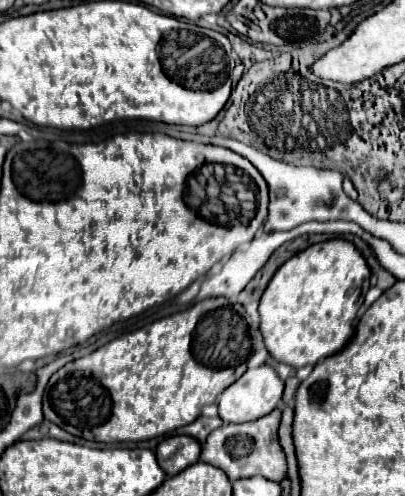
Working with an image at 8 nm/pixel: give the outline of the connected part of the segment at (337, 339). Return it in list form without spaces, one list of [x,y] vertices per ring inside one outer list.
[[[325,240],[289,258],[271,278],[259,304],[261,334],[273,360],[289,364],[293,368],[301,368],[307,364],[313,366],[321,358],[341,352],[355,334],[353,322],[357,318],[357,310],[365,302],[365,294],[369,290],[369,276],[371,270],[365,258],[349,240]]]

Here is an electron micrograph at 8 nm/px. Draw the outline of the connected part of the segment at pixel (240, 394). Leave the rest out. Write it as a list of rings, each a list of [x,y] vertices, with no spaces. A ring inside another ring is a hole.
[[[261,364],[257,368],[251,368],[219,396],[219,400],[217,400],[219,416],[225,422],[235,422],[235,424],[257,420],[259,416],[265,416],[279,404],[279,400],[283,396],[283,388],[285,388],[285,384],[271,364]]]

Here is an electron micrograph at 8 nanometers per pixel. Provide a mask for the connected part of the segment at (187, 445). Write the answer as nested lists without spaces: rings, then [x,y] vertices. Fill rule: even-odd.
[[[171,436],[157,446],[155,454],[159,466],[167,472],[167,476],[175,476],[183,472],[187,466],[199,462],[201,442],[193,436]]]

